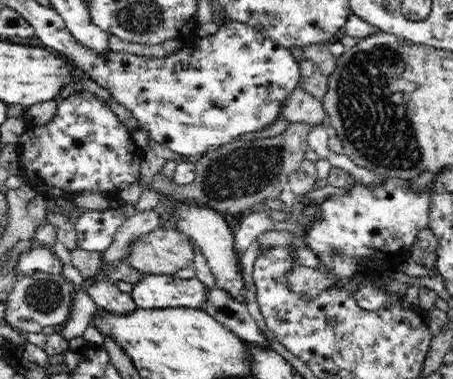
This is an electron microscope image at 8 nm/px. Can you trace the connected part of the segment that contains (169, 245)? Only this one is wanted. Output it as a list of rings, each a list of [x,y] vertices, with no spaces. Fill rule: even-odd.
[[[158,227],[138,236],[137,240],[130,247],[125,263],[144,275],[173,276],[194,263],[194,251],[189,240],[172,228]]]

